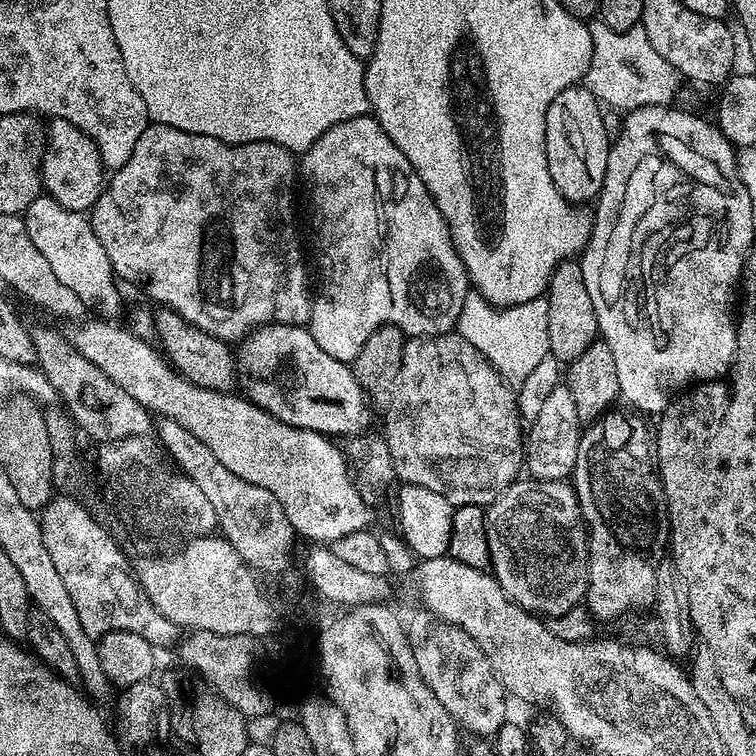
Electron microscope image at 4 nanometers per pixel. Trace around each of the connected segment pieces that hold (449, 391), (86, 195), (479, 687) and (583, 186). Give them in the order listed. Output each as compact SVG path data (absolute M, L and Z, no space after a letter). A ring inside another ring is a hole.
M453 330L443 332L440 336L414 336L405 339L400 378L394 385L387 408L388 413L384 416L382 439L388 445L388 457L392 460L391 471L397 472L404 479L405 485L413 484L422 486L426 490L434 490L434 494L442 494L442 498L446 498L454 506L461 504L487 506L495 502L510 485L515 484L521 475L522 461L525 459L526 452L522 447L522 417L518 407L517 393L514 391L513 385L500 377L500 371L470 342L466 342L466 338L462 338L459 332Z
M53 119L46 131L48 143L44 150L42 169L43 191L68 210L87 213L95 206L106 183L106 169L100 157L100 148L78 126L65 120Z
M442 619L432 623L436 624L428 624L425 628L407 629L410 650L414 650L414 662L418 662L418 670L426 686L430 686L434 698L438 698L438 702L446 706L446 710L457 725L474 732L478 738L495 737L497 730L506 722L506 716L504 716L506 698L498 698L498 696L506 696L506 693L504 687L498 682L486 654L482 654L478 642L474 642L474 638L466 634L466 630L456 628ZM470 690L474 698L480 696L488 700L488 708L484 712L478 708L468 710Z
M573 86L562 90L562 94L558 94L554 102L550 102L550 110L546 110L546 166L550 170L550 178L554 178L554 186L558 186L558 190L573 202L595 201L604 185L610 132L608 136L608 128L604 125L604 116L600 111L600 101L587 86Z

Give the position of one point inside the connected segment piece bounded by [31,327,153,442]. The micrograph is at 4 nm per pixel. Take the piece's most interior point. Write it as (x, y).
(102, 410)

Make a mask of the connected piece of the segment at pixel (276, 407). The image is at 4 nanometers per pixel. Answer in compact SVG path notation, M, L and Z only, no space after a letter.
M265 324L248 332L238 347L239 387L245 388L247 399L274 418L295 428L323 432L329 438L351 437L363 429L360 427L369 408L366 394L358 386L351 367L343 360L330 358L314 342L307 327Z

